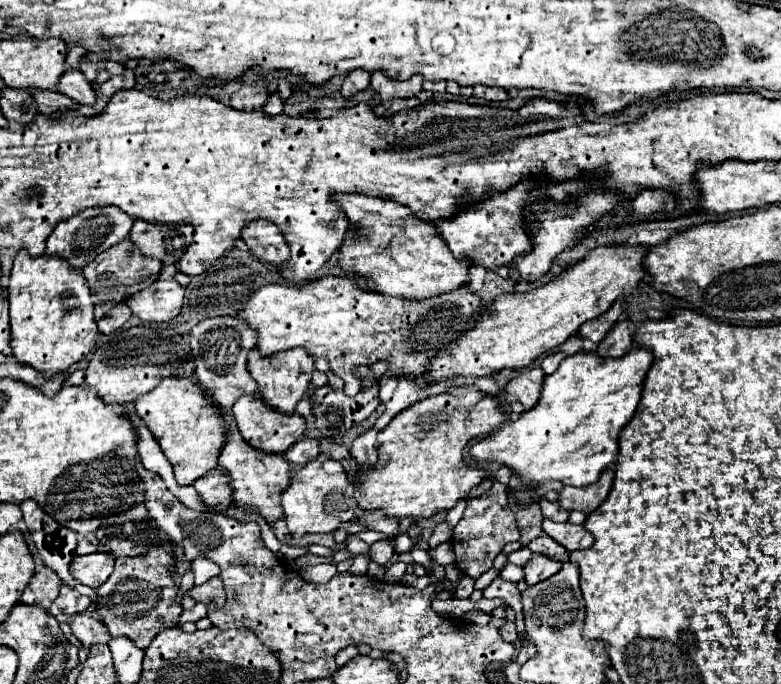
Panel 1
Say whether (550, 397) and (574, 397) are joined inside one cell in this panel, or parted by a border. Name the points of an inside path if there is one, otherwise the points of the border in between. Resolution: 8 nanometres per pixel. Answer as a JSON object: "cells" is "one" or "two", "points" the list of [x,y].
{"cells":"one","points":[[563,395]]}

